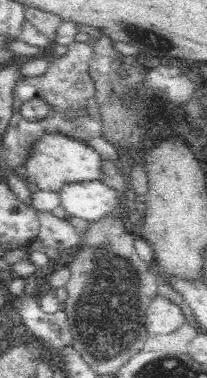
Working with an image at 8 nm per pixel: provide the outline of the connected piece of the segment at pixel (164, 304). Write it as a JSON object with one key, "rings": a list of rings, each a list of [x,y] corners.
{"rings":[[[156,295],[146,311],[145,326],[150,334],[172,334],[185,323],[180,306],[167,297]]]}

